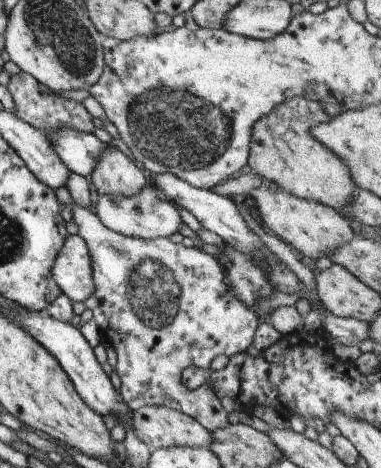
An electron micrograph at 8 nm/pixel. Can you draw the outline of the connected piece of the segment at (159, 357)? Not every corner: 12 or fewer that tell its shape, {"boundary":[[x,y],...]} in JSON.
{"boundary":[[73,201],[130,412],[228,426],[184,368],[244,353],[260,324],[220,264],[111,232]]}

